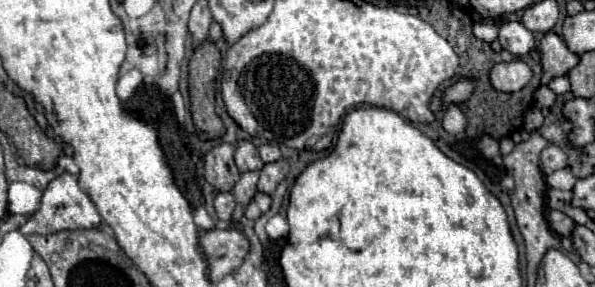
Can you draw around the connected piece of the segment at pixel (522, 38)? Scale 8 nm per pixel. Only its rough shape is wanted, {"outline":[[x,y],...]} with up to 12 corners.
{"outline":[[520,21],[498,27],[502,49],[524,55],[534,47],[534,35]]}

